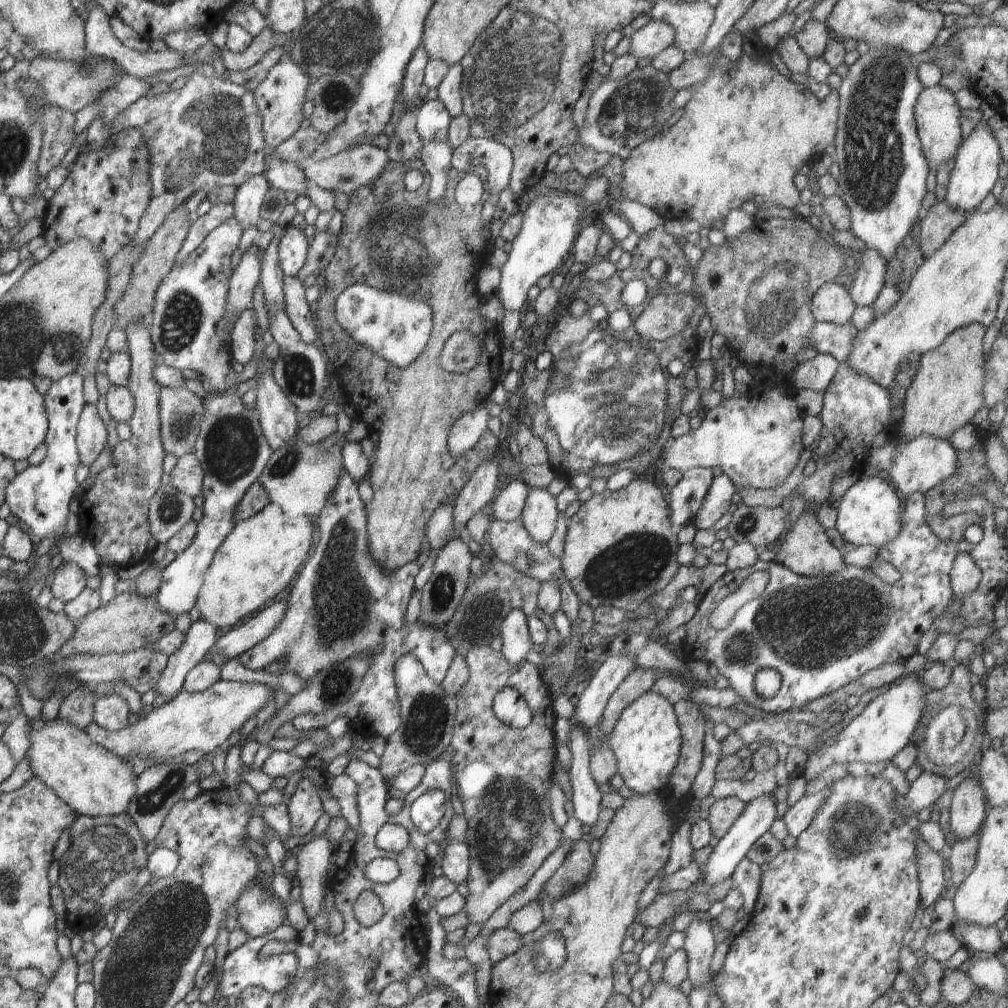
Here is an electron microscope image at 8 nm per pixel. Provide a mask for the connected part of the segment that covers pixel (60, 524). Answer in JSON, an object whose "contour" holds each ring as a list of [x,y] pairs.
{"contour":[[[71,373],[53,381],[43,400],[48,422],[44,442],[48,445],[48,455],[38,466],[28,466],[24,472],[14,476],[6,486],[5,503],[10,507],[11,514],[24,522],[39,540],[54,536],[55,547],[62,560],[76,564],[86,576],[98,575],[102,561],[96,555],[94,546],[80,532],[66,532],[70,501],[79,491],[76,472],[81,463],[76,443],[77,423],[87,404],[83,396],[82,376]]]}

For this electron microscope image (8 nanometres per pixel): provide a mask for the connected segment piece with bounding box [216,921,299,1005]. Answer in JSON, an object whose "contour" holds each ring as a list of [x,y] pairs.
{"contour":[[[286,921],[268,935],[256,939],[248,939],[246,944],[228,954],[224,960],[222,979],[218,983],[216,991],[220,993],[222,998],[220,1005],[224,1004],[224,1001],[230,996],[239,999],[240,994],[249,987],[261,987],[270,993],[280,993],[292,987],[297,977],[298,960],[296,956],[293,953],[283,953],[271,957],[259,958],[259,954],[261,953],[261,949],[274,939],[294,941],[298,938],[299,934]]]}

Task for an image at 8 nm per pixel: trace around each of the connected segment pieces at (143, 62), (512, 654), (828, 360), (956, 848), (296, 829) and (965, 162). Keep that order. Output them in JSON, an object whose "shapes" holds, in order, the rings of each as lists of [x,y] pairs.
{"shapes":[[[[94,4],[94,8],[88,12],[88,18],[85,22],[85,48],[87,52],[90,52],[92,55],[97,56],[98,58],[109,59],[113,61],[124,73],[131,75],[132,77],[138,77],[139,79],[152,76],[156,73],[170,70],[171,68],[181,67],[186,64],[192,64],[196,61],[205,62],[205,60],[213,60],[216,65],[220,66],[221,52],[218,50],[216,56],[212,54],[212,50],[216,49],[216,46],[212,42],[208,42],[204,47],[201,47],[197,52],[189,57],[184,58],[184,54],[175,52],[168,48],[163,52],[158,51],[147,51],[139,52],[134,51],[133,49],[127,48],[120,40],[117,40],[117,37],[114,36],[111,25],[111,18],[104,12],[100,4]]],[[[515,609],[508,614],[501,625],[499,636],[504,641],[501,654],[514,668],[526,663],[530,650],[537,649],[531,640],[527,628],[527,617],[522,609]]],[[[818,354],[812,360],[800,362],[794,368],[794,386],[799,390],[811,389],[825,394],[838,370],[838,364],[838,360],[830,354]]],[[[975,834],[964,839],[958,839],[950,848],[952,854],[948,858],[950,867],[947,869],[947,877],[956,889],[961,887],[974,869],[978,840],[978,834]]],[[[302,778],[296,786],[296,792],[288,800],[288,811],[294,839],[310,835],[317,820],[325,813],[318,791],[320,786],[309,778]]],[[[996,123],[981,124],[967,137],[959,147],[955,155],[955,168],[950,174],[948,192],[945,197],[945,204],[951,210],[958,213],[976,213],[981,202],[993,190],[996,182],[1000,180],[999,167],[1003,163],[998,147],[998,142],[993,136],[993,129]]]]}

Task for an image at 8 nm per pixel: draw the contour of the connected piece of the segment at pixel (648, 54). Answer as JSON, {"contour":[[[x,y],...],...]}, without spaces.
{"contour":[[[651,19],[630,38],[629,54],[637,61],[654,59],[664,49],[673,46],[674,30],[664,22]]]}

